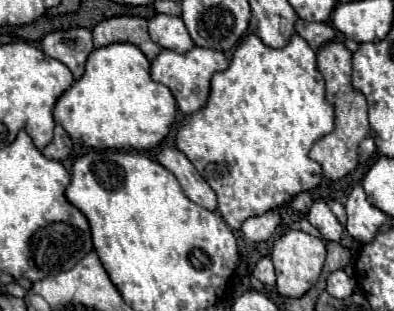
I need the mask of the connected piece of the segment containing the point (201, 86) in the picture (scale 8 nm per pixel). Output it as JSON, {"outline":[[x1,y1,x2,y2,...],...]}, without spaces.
{"outline":[[191,48,189,52,185,54,177,54,173,50,161,50,161,54,151,62,151,78,169,86,171,94,175,96,177,100,177,106,183,114,193,114,197,110,201,110,207,102,207,96,209,96,209,80,215,72,221,72,225,70,229,64,227,64,227,58,223,52,217,52,217,50,211,50,211,48]]}

